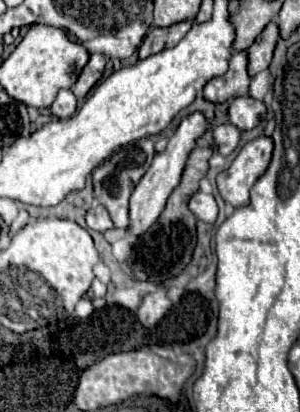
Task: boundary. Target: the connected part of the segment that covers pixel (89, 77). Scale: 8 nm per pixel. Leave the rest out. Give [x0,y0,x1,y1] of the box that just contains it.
[71,53,105,101]

